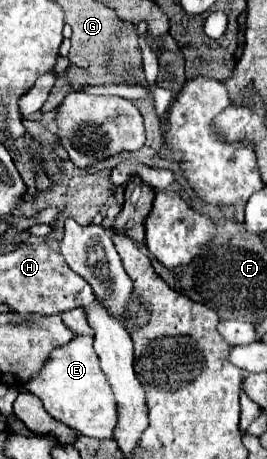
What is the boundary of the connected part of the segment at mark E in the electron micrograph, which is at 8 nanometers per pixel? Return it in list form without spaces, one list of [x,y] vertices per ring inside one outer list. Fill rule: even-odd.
[[[76,335],[70,343],[54,349],[46,363],[42,365],[40,373],[30,377],[24,387],[40,397],[44,409],[60,423],[68,425],[70,429],[78,431],[86,437],[96,439],[110,439],[116,427],[116,403],[112,389],[106,385],[104,373],[100,369],[98,355],[92,347],[92,337]]]

